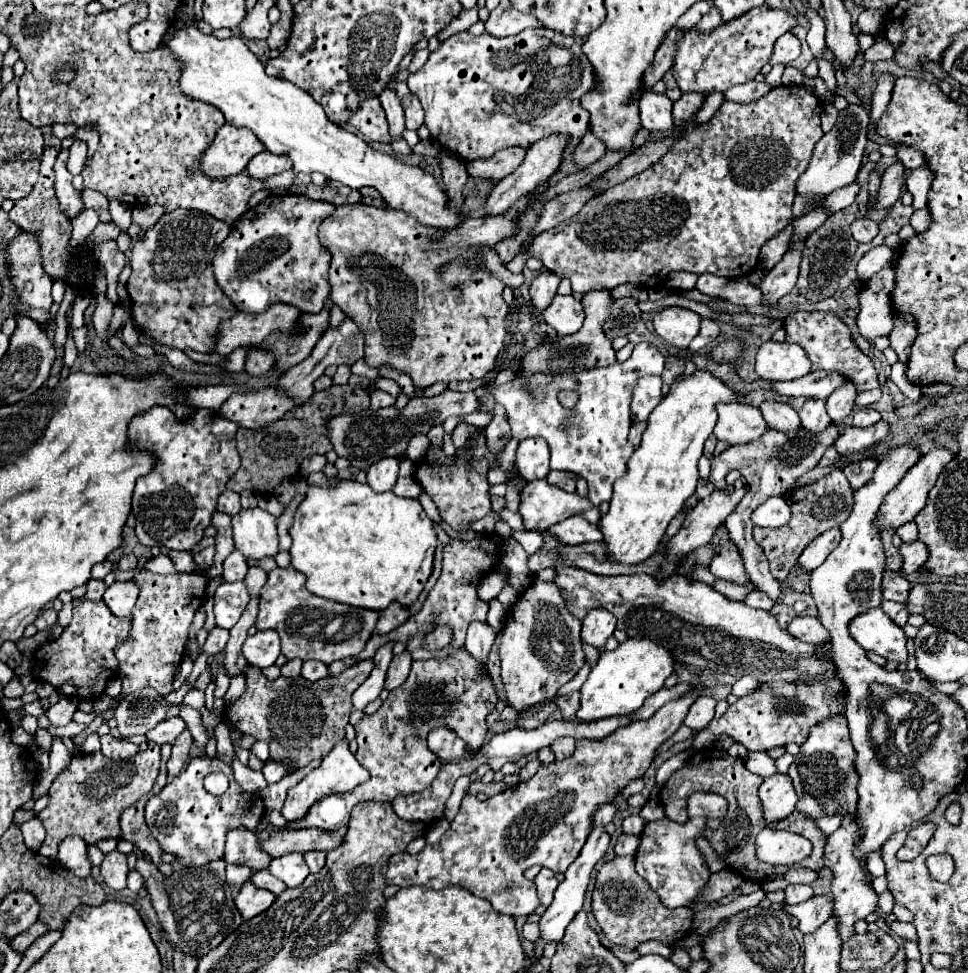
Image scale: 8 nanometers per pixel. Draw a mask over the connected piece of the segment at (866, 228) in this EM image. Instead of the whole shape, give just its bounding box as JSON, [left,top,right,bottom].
[852,217,878,243]

